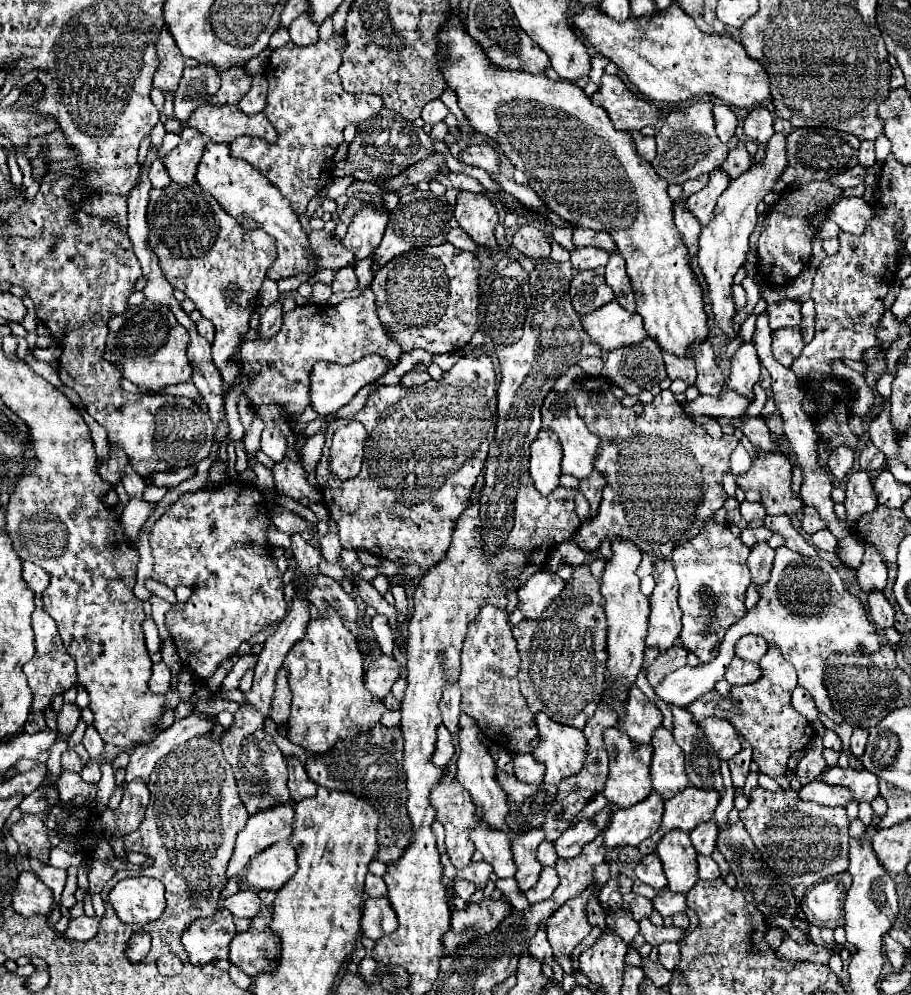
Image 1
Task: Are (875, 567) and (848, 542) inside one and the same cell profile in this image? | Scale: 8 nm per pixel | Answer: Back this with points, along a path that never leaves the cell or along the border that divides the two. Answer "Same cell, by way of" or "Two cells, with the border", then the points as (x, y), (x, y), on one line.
Two cells, with the border (854, 572), (855, 570), (858, 570), (860, 568), (865, 553), (864, 544)

